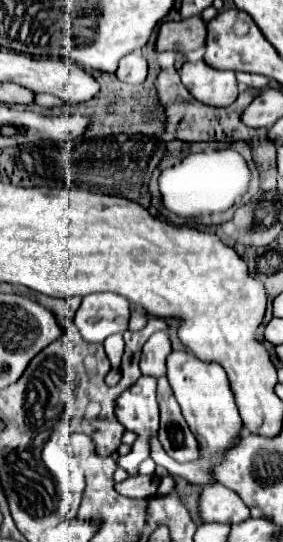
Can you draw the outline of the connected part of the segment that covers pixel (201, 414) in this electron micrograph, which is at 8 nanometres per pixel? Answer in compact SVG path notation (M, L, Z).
M172 352L166 360L168 366L168 382L174 390L174 396L182 408L182 414L188 422L188 426L192 428L192 434L198 440L200 446L200 458L196 462L188 462L188 464L176 464L172 458L166 458L166 452L162 450L160 442L156 438L152 438L150 446L152 446L152 460L156 464L162 464L170 474L180 476L184 480L188 480L194 486L210 486L216 484L216 480L212 478L212 472L216 466L220 466L220 462L226 458L230 448L238 446L238 438L242 436L242 418L238 412L238 406L234 402L234 394L230 388L230 382L226 378L226 372L218 366L218 364L206 364L202 360L198 360L192 352Z

